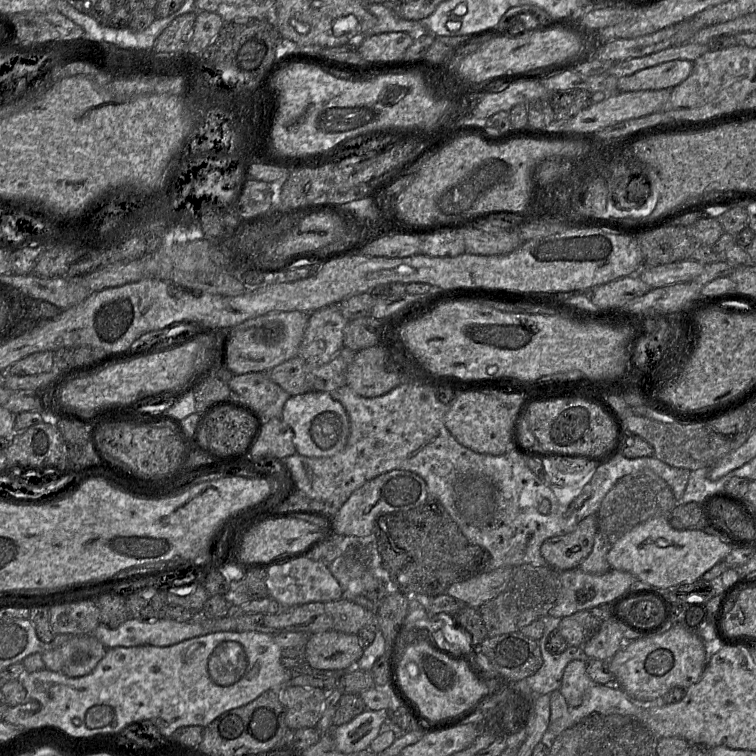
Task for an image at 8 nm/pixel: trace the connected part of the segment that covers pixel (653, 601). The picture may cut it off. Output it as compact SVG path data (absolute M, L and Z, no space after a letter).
M653 595L627 599L615 606L615 615L639 628L650 628L660 623L664 616L662 601Z

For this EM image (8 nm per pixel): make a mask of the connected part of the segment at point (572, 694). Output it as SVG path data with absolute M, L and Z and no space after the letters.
M573 660L564 669L559 691L570 707L577 707L593 685L595 683L586 672L586 662Z

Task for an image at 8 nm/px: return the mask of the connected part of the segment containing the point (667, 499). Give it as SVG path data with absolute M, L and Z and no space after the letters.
M650 469L621 477L602 500L596 514L598 528L592 550L578 568L588 574L605 574L610 570L607 554L621 536L653 517L669 516L677 504L669 485Z

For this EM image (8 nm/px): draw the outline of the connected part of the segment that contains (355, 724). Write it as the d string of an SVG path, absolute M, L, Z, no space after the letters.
M366 709L350 722L332 729L329 733L336 749L345 754L369 748L370 743L386 727L387 710L371 711Z

